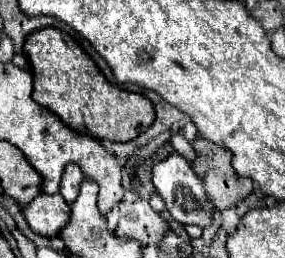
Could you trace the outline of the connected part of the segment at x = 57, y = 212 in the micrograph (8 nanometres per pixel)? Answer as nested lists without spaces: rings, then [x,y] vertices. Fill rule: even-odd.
[[[41,192],[33,202],[23,206],[23,218],[33,232],[47,238],[57,236],[59,228],[63,228],[69,220],[69,206],[61,194]]]

